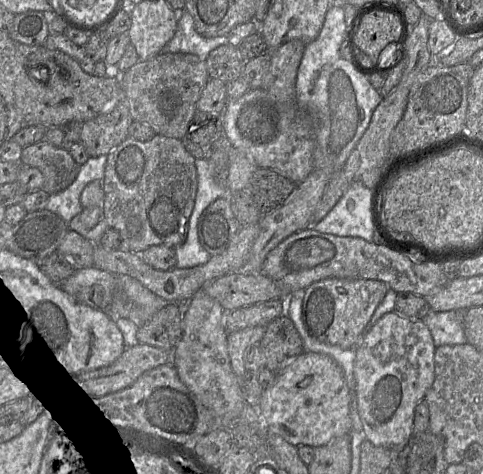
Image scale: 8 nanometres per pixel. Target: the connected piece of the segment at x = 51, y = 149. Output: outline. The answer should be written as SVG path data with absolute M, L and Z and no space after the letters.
M45 139L24 146L20 163L38 168L43 176L42 190L49 195L69 187L76 179L80 165L67 149L57 148Z

